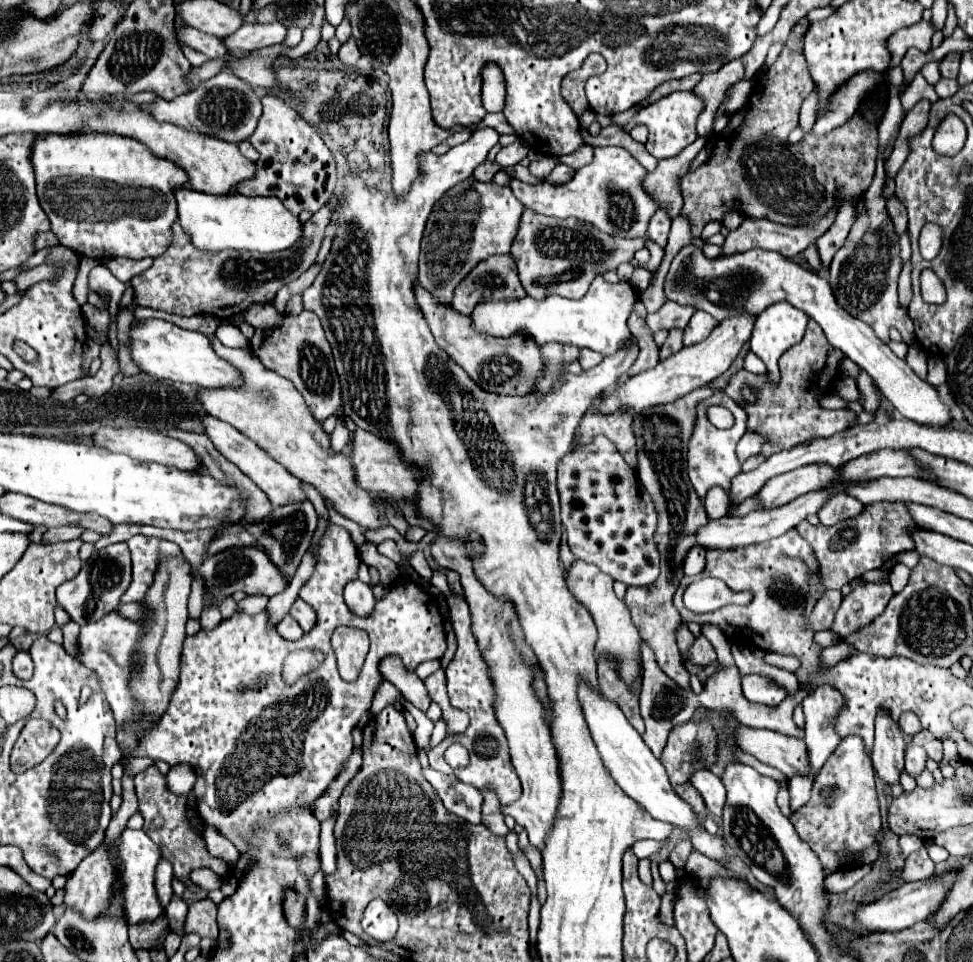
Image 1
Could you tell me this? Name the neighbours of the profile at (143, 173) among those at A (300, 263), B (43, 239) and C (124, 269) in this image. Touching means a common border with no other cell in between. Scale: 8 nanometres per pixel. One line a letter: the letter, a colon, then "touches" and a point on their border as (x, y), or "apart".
A: touches (171, 240)
B: touches (55, 236)
C: touches (127, 257)

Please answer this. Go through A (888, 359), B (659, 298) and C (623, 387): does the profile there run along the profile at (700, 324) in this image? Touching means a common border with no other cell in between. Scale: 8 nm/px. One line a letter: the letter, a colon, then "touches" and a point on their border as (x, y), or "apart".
A: touches (709, 314)
B: apart
C: touches (703, 339)

